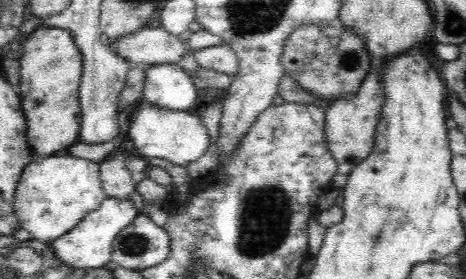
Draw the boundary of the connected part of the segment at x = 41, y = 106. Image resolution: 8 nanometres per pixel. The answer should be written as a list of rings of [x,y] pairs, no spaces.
[[[38,27],[23,38],[19,55],[19,95],[27,117],[27,140],[35,157],[47,157],[78,142],[81,132],[79,86],[82,55],[63,28]]]

